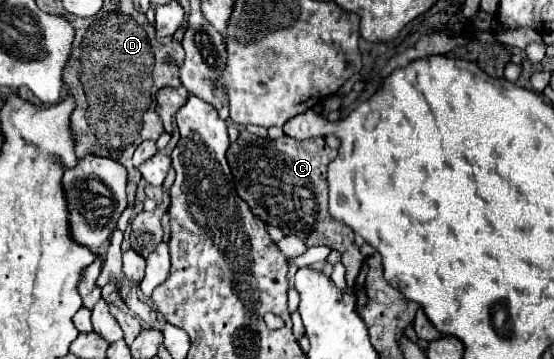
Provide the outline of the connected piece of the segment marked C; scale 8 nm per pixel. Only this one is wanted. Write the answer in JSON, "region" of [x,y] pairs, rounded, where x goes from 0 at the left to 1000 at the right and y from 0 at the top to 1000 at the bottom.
{"region":[[[435,362],[431,384],[417,396],[410,418],[410,451],[424,496],[428,540],[449,568],[453,591],[478,624],[547,663],[554,685],[587,680],[612,696],[619,708],[619,741],[626,747],[626,797],[637,802],[655,713],[637,674],[637,641],[605,618],[590,585],[590,462],[605,435],[608,418],[594,412],[583,384],[529,390],[507,379],[486,390],[464,384],[446,362]]]}

